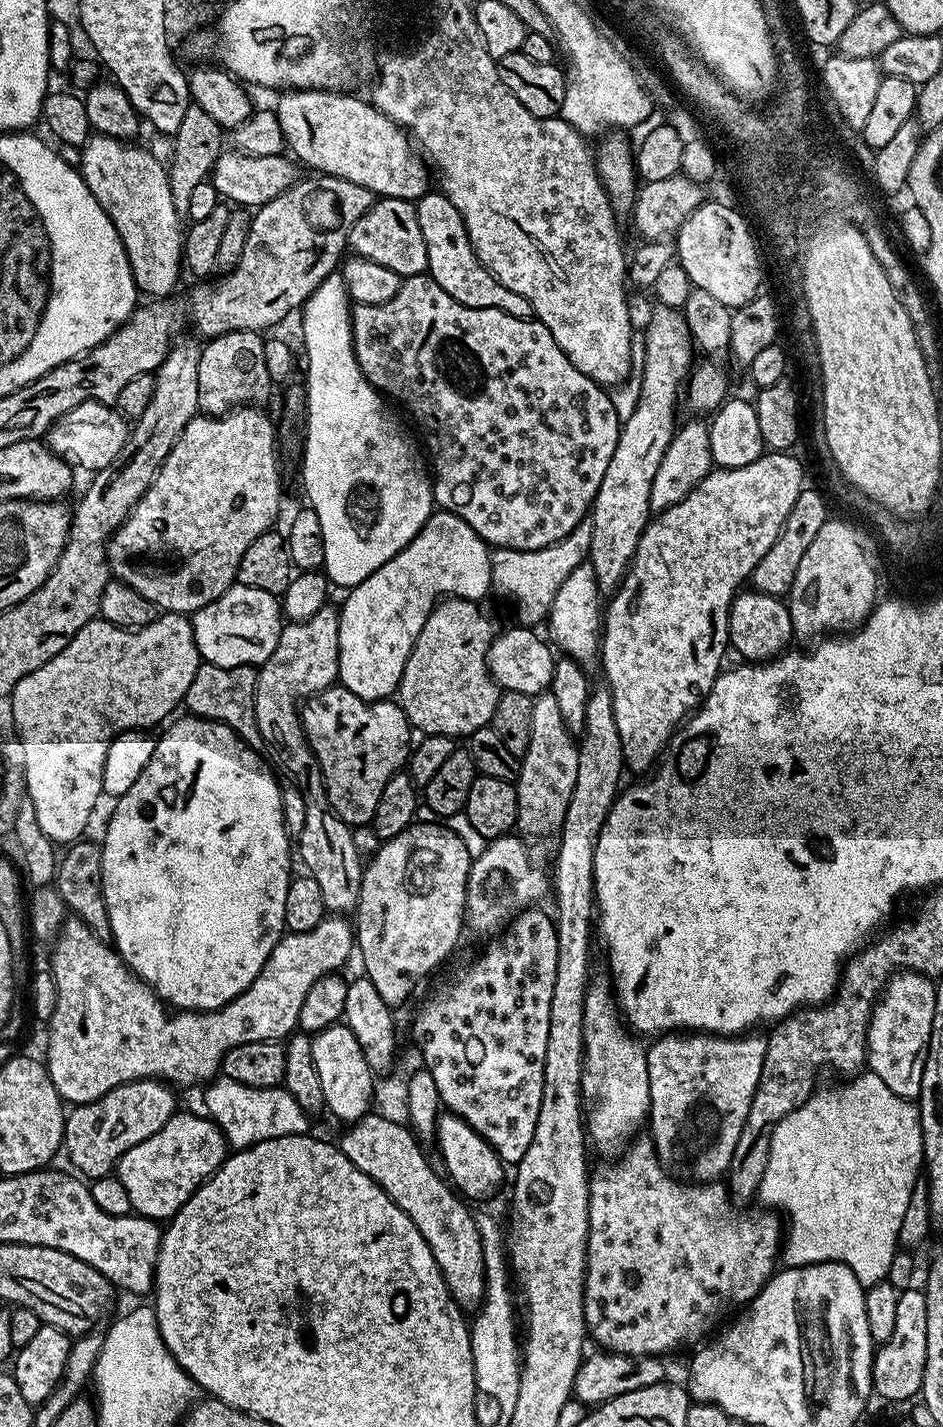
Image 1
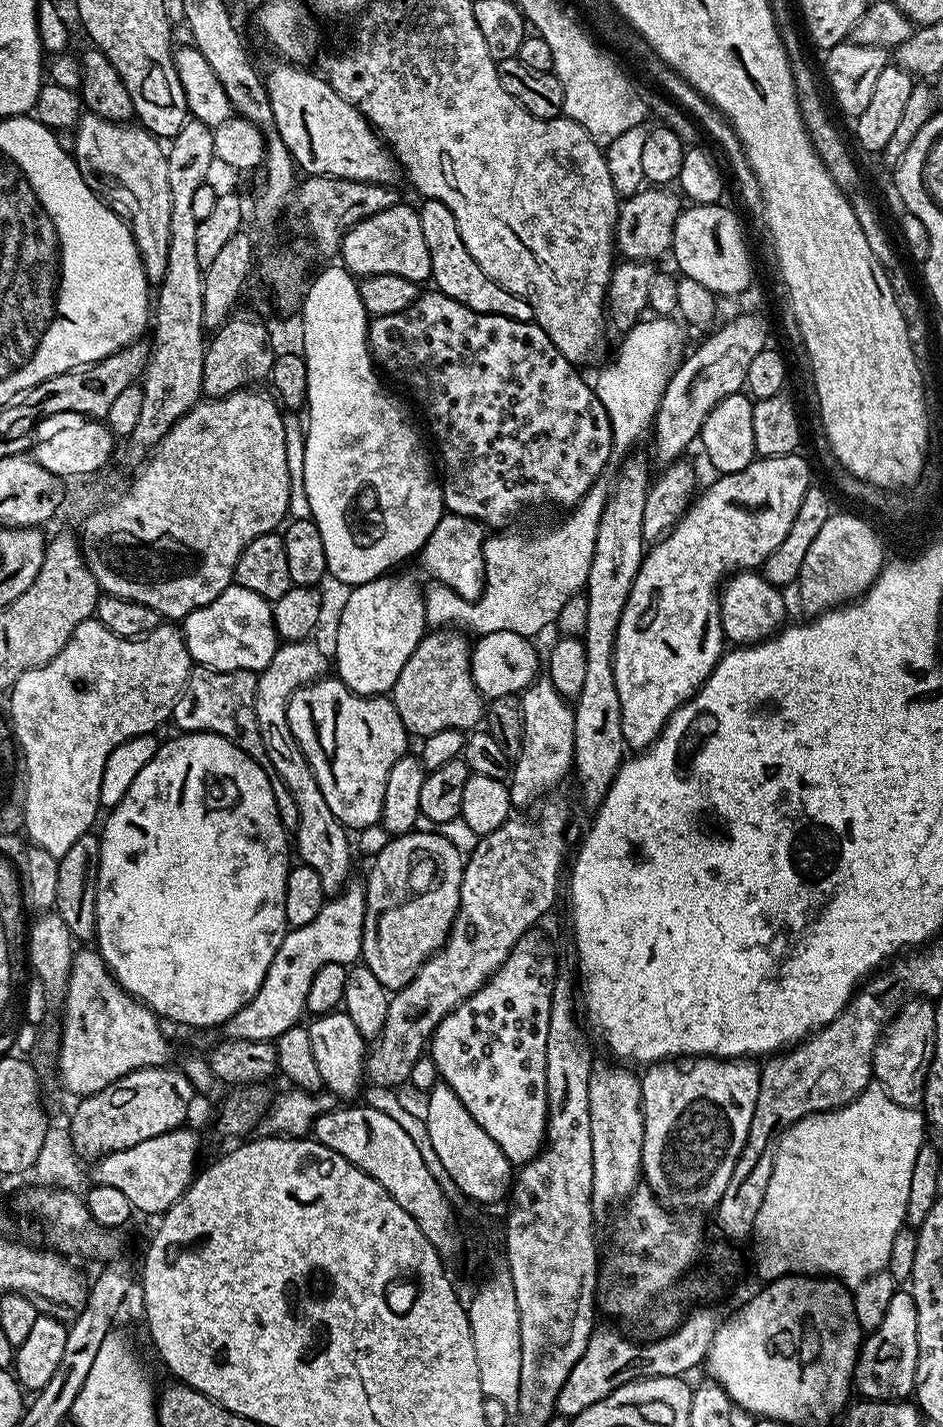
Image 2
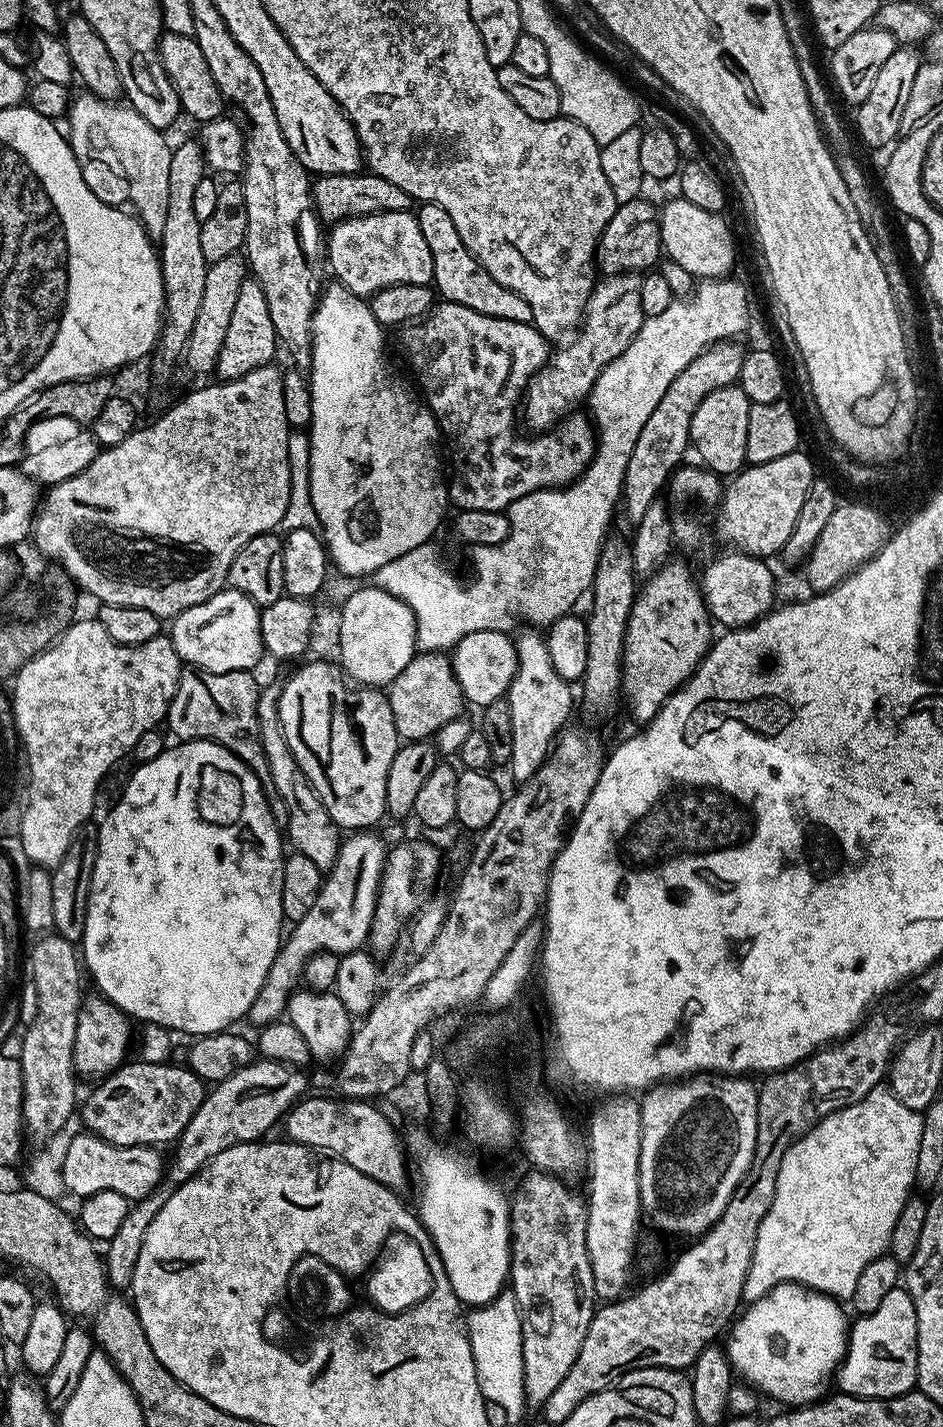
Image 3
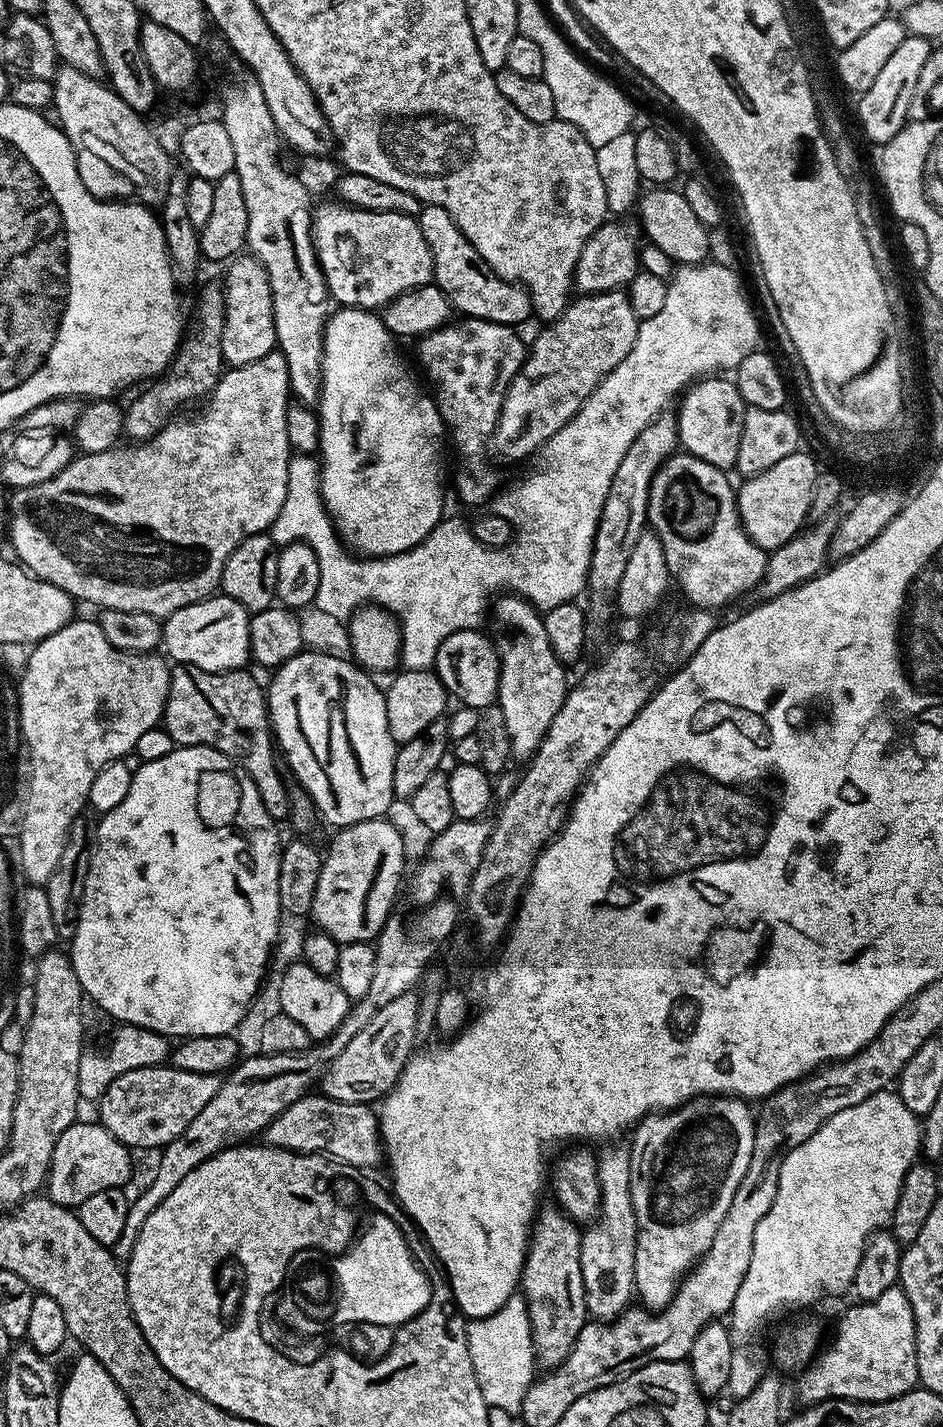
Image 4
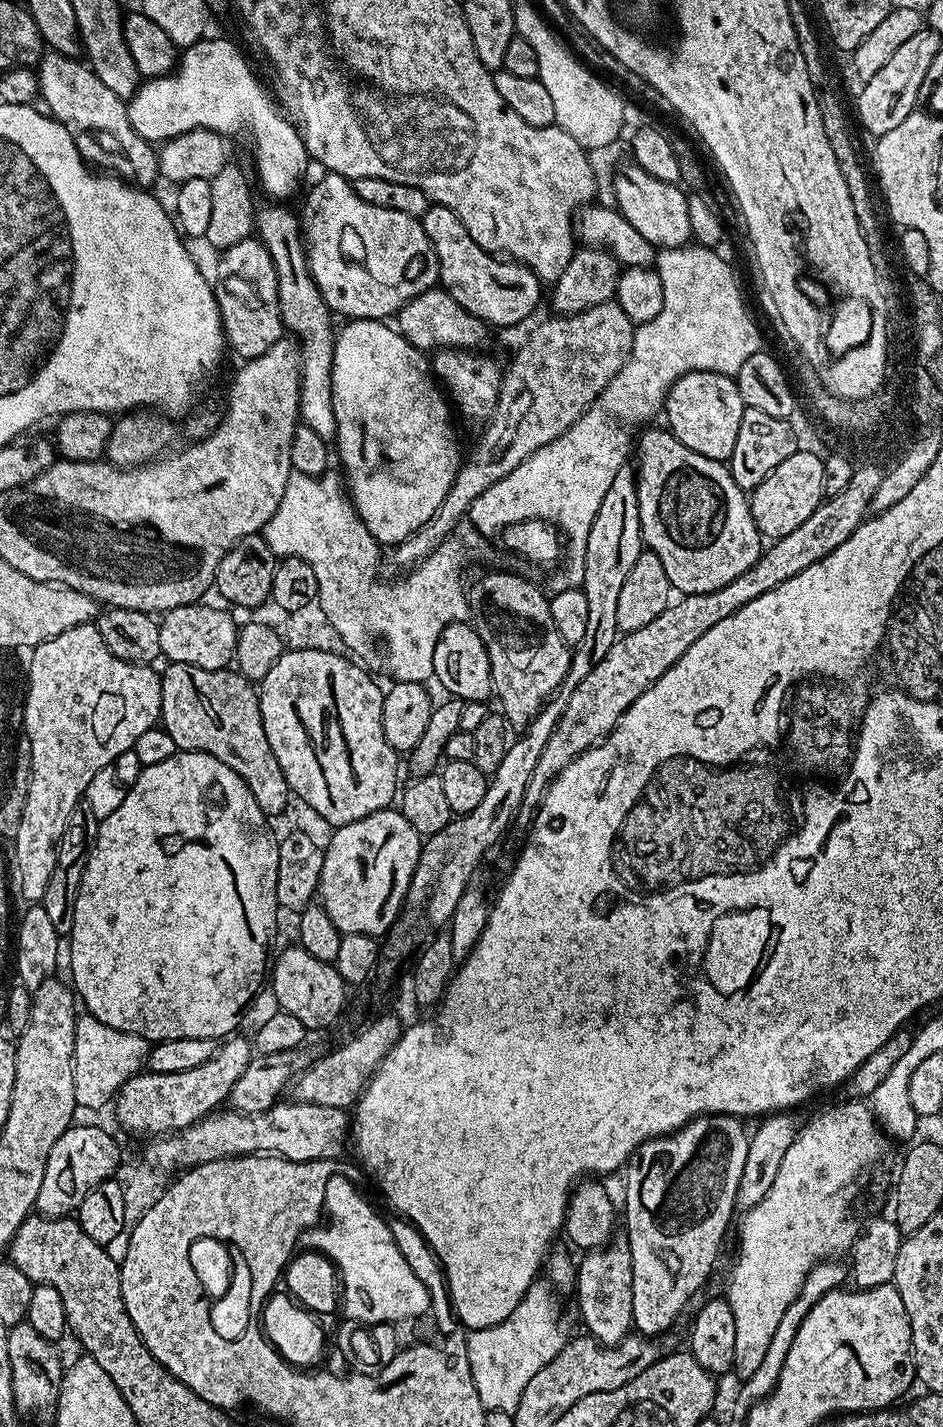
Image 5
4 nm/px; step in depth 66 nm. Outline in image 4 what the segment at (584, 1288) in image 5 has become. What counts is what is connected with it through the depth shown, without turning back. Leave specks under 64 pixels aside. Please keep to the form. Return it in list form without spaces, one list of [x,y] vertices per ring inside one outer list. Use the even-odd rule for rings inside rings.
[[[608,1146],[598,1156],[600,1214],[587,1225],[580,1238],[582,1246],[582,1282],[586,1286],[589,1317],[596,1322],[615,1320],[633,1303],[636,1290],[636,1219],[630,1198],[632,1154],[627,1147]]]

